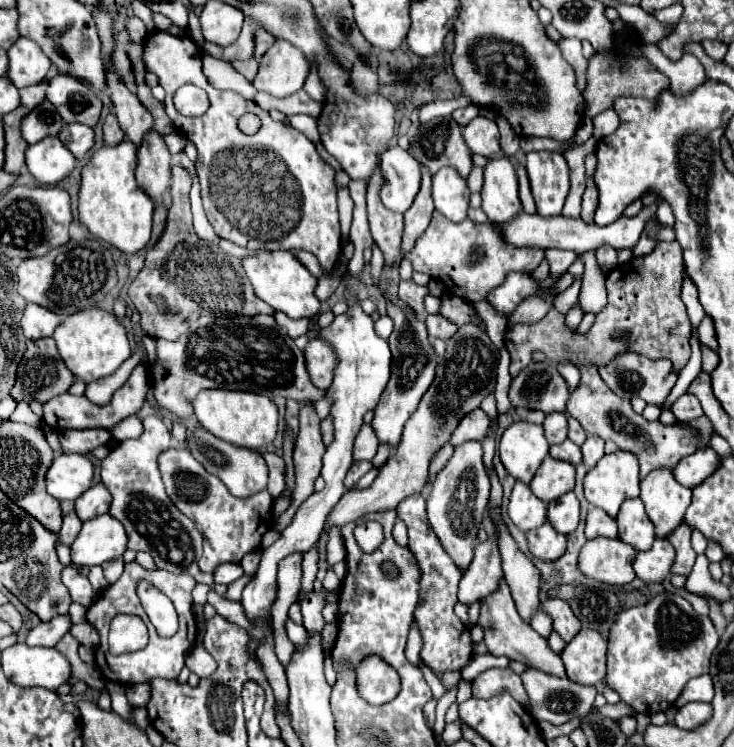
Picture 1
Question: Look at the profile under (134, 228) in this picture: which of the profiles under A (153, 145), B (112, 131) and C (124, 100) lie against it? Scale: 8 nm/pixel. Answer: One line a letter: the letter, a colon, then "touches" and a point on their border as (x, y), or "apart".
A: touches (137, 183)
B: touches (114, 144)
C: touches (131, 142)

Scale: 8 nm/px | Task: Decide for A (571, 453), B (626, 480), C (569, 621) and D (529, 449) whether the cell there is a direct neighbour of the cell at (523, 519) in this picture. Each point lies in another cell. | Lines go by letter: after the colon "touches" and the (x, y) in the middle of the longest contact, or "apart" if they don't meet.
A: apart
B: apart
C: apart
D: touches (522, 482)

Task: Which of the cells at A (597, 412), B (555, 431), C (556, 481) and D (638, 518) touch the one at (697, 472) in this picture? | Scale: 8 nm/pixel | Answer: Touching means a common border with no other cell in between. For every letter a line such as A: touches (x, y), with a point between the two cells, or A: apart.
A: touches (686, 456)
B: apart
C: apart
D: apart

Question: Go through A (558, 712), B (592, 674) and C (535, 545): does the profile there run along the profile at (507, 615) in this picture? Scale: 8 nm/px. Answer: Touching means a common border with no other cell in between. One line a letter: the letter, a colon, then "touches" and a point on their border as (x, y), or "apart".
A: touches (547, 672)
B: touches (563, 665)
C: apart

